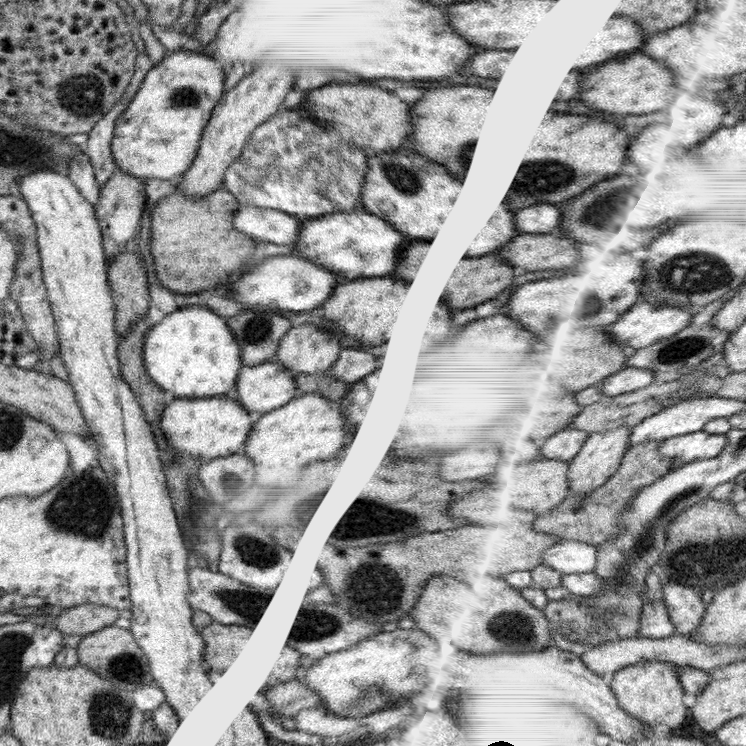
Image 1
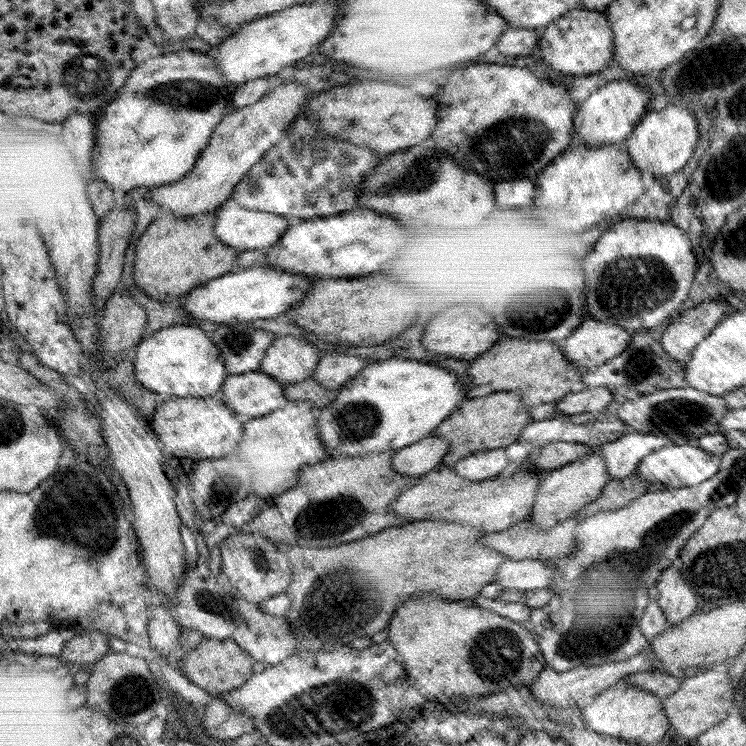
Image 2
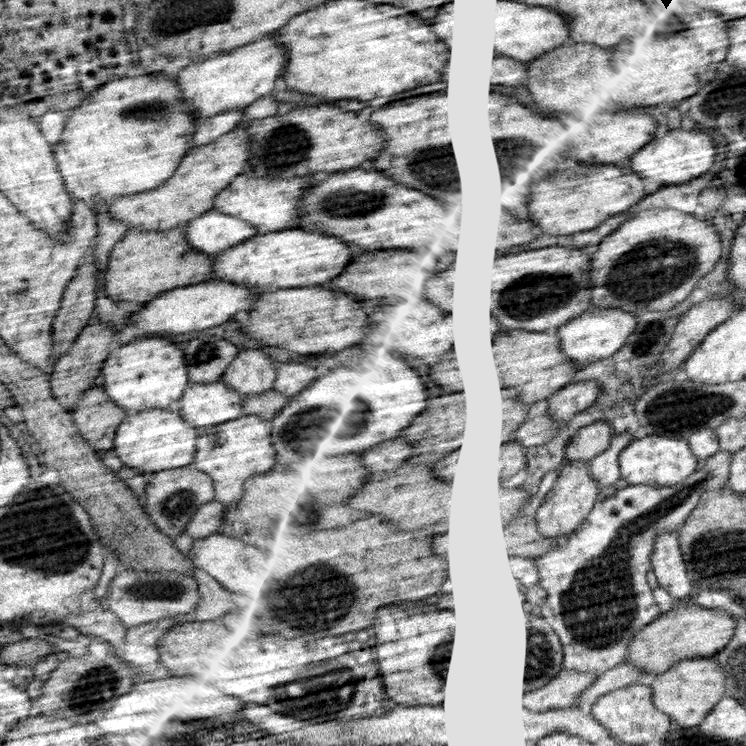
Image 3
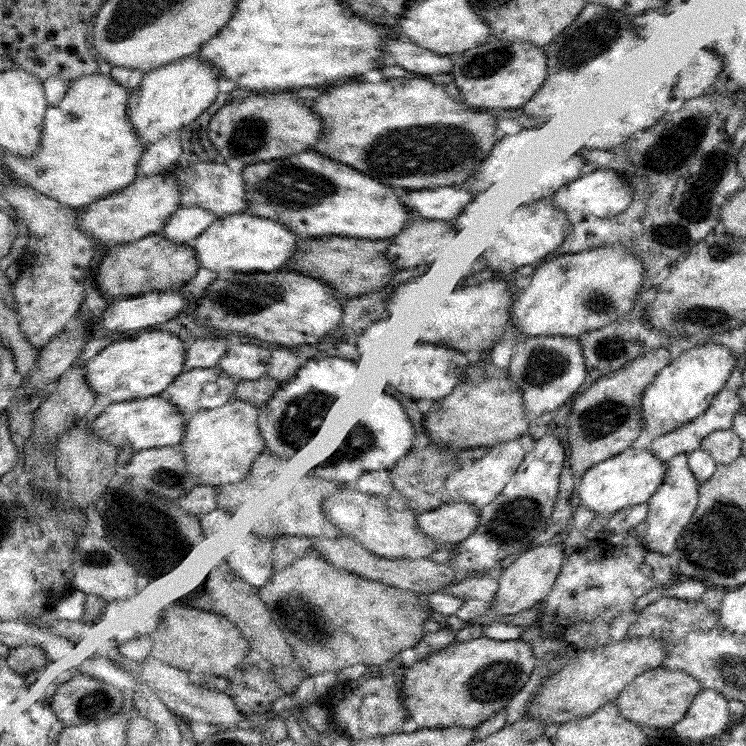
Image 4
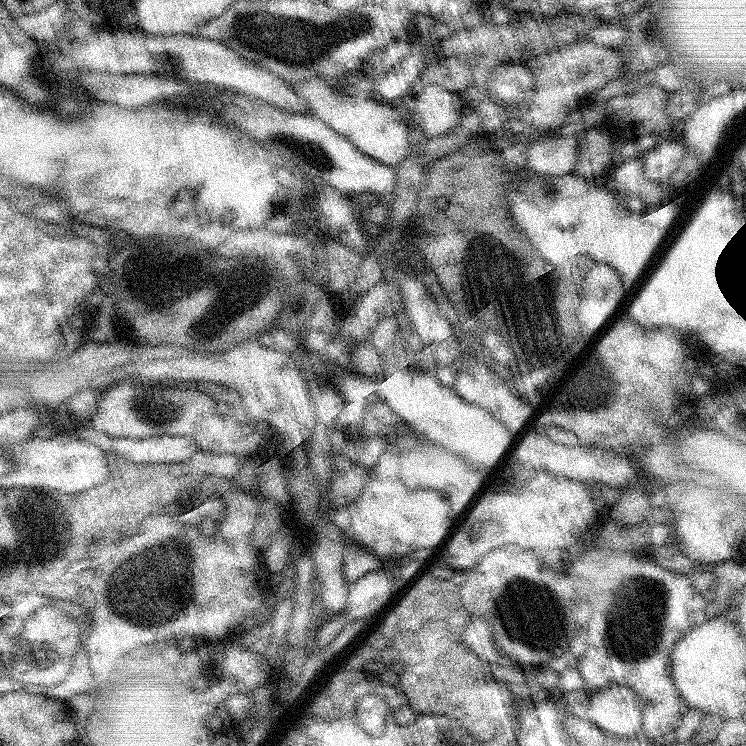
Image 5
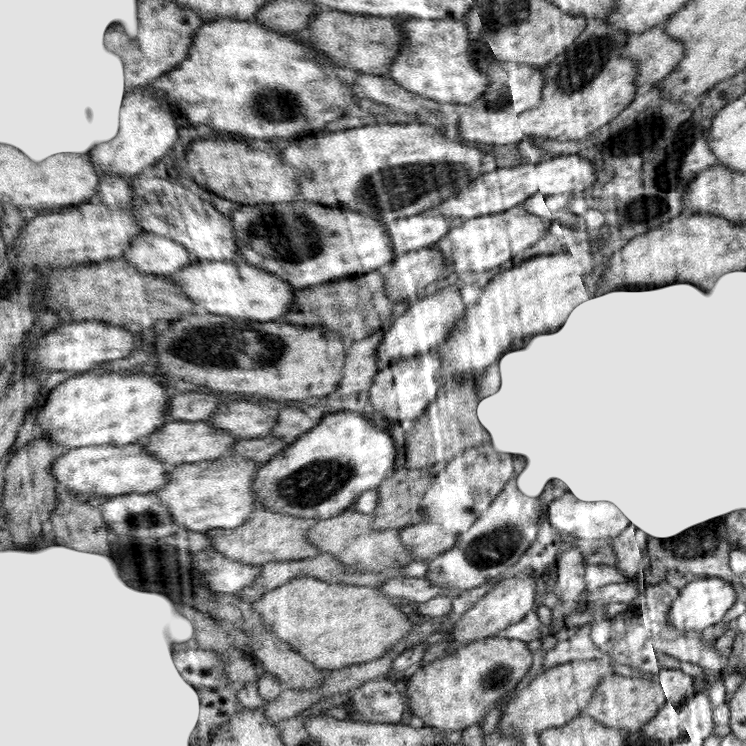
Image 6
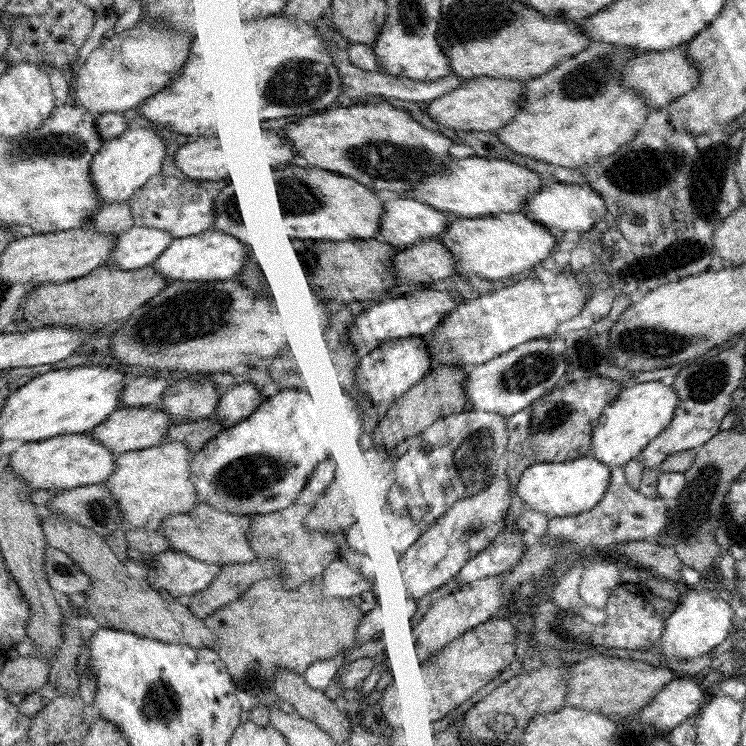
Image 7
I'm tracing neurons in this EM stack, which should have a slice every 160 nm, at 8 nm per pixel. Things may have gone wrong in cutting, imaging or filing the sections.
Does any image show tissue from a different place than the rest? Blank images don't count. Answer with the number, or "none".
5

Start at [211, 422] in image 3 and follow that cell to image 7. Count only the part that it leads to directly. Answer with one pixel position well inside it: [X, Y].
[127, 430]

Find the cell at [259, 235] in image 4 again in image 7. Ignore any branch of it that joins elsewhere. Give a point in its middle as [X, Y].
[215, 255]

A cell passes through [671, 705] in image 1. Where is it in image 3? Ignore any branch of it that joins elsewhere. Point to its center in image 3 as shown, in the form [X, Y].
[630, 716]

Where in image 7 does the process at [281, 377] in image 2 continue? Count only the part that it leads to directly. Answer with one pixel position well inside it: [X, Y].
[187, 401]

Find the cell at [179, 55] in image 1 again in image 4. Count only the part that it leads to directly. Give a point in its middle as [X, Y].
[93, 146]

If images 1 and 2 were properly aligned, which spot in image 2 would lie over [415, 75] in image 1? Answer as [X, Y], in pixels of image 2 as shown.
[480, 57]

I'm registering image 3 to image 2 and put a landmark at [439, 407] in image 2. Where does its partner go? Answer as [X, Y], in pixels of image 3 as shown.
[430, 397]

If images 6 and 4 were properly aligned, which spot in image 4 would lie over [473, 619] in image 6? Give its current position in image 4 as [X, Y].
[474, 620]

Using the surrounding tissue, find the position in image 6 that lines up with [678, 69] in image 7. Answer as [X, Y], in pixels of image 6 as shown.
[642, 61]

